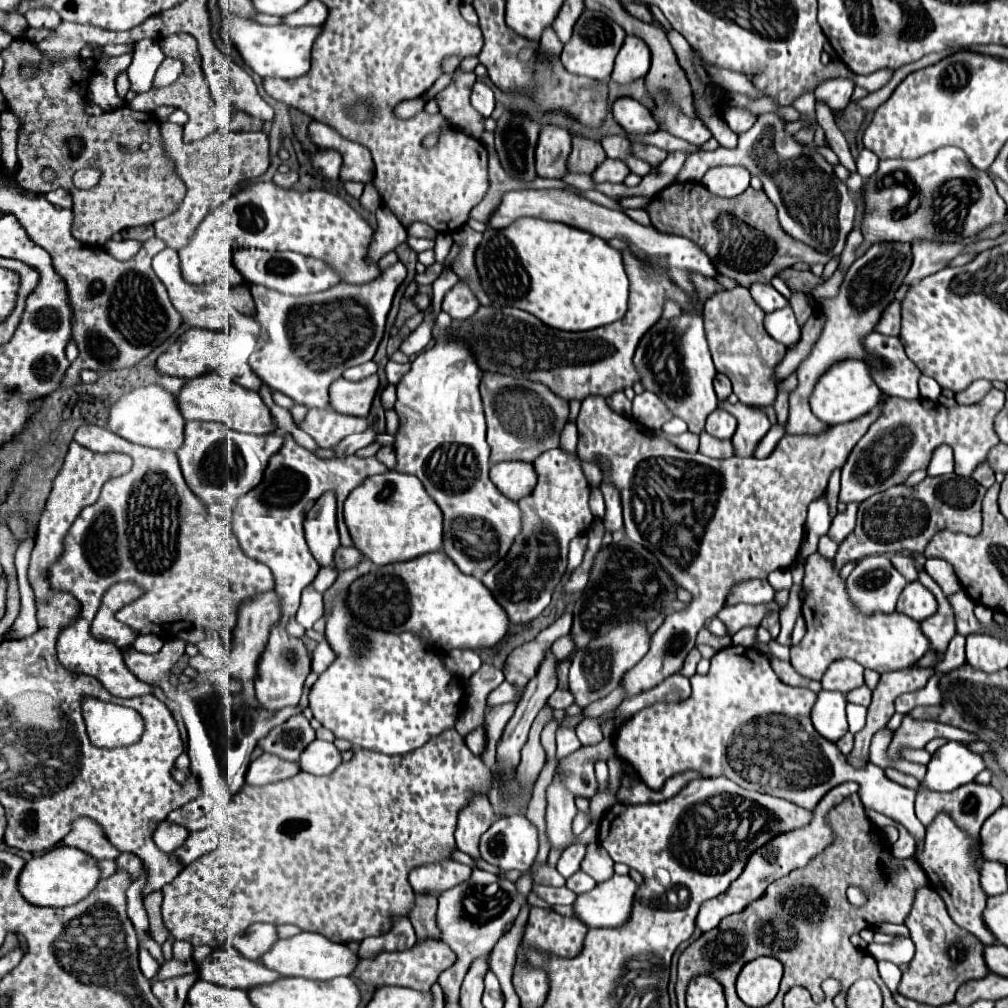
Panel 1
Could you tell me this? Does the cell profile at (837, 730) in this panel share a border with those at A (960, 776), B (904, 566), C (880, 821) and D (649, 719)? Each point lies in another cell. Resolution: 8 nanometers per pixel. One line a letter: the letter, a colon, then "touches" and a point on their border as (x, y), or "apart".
A: apart
B: apart
C: apart
D: touches (815, 728)

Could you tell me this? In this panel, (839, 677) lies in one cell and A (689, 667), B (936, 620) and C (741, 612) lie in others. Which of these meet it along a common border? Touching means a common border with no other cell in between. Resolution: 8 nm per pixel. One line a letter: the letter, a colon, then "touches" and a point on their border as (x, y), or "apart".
A: apart
B: apart
C: apart

